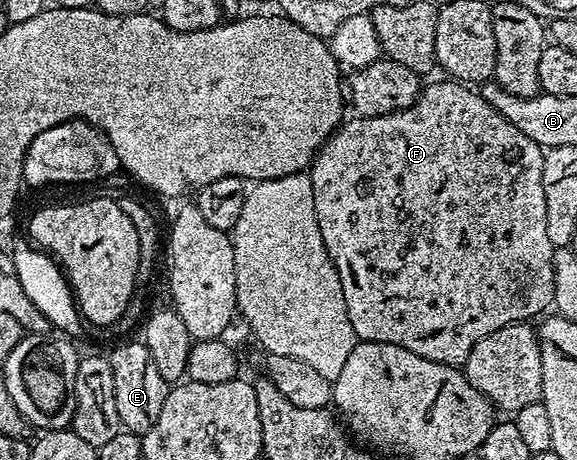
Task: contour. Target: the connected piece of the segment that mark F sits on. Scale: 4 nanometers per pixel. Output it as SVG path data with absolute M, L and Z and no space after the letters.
M449 77L442 80L442 83L426 82L417 100L402 111L346 118L313 156L307 174L315 193L315 217L319 217L319 233L323 233L323 245L327 245L327 253L337 267L339 281L343 285L347 317L351 317L351 329L358 340L399 345L424 359L461 369L464 368L471 349L475 349L475 345L483 337L487 337L487 333L495 333L495 329L503 325L533 321L533 318L536 320L553 307L555 248L551 245L551 237L547 237L547 201L543 198L543 148L531 141L527 133L515 129L515 125L511 125L507 117L487 105L480 90Z

